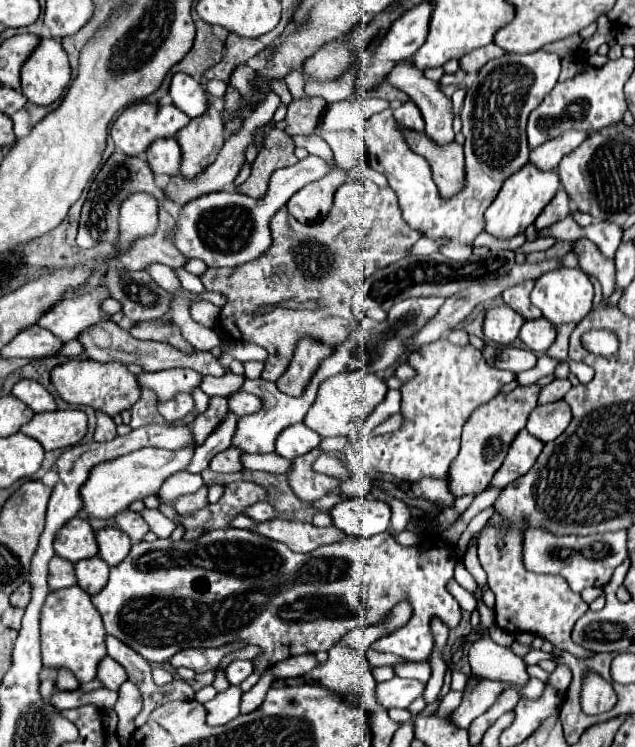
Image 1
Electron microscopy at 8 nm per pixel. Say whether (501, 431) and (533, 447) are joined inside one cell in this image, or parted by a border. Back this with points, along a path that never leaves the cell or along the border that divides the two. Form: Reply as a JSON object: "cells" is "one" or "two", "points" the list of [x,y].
{"cells":"two","points":[[488,489],[488,485],[490,485],[490,481],[494,478],[495,472],[503,465],[513,440],[521,430],[526,429]]}

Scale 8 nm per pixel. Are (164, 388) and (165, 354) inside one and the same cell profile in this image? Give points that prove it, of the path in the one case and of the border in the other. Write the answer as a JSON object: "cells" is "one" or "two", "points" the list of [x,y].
{"cells":"two","points":[[143,371],[160,372],[163,370],[181,367],[193,369],[196,373],[201,374],[202,377]]}

